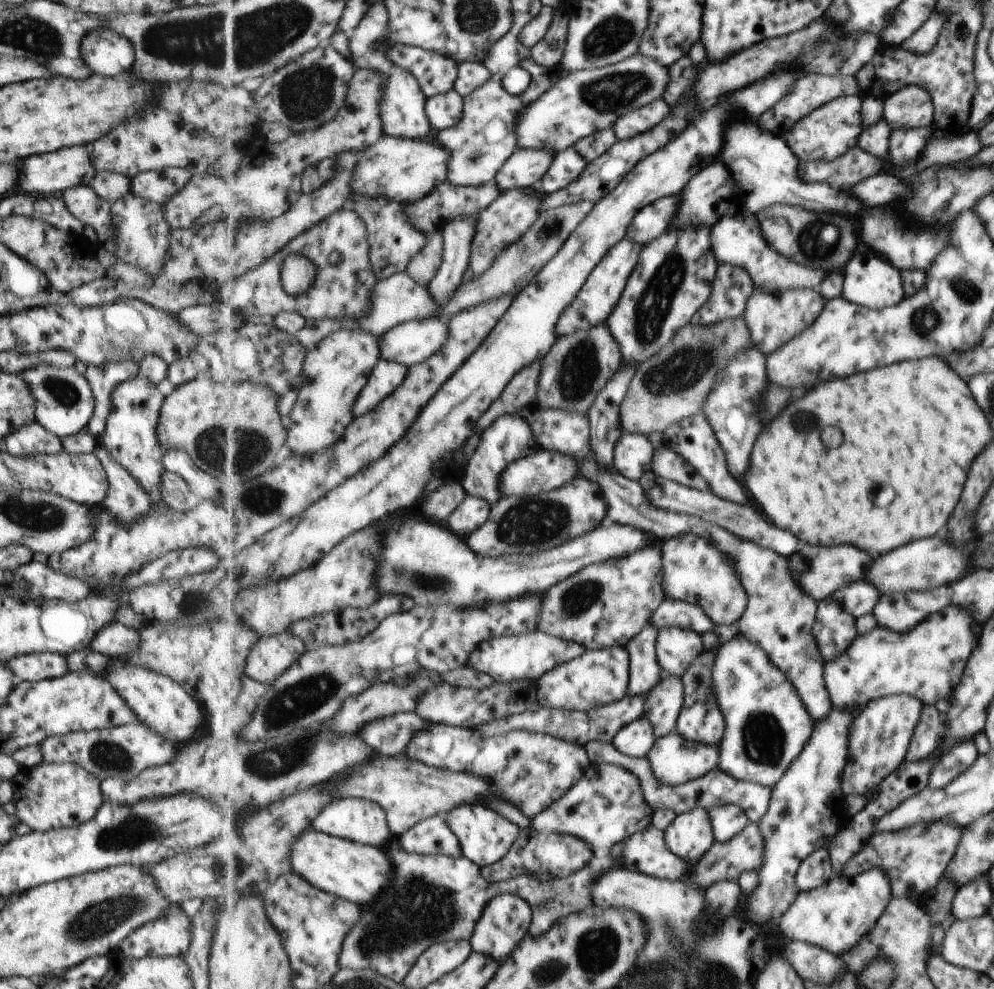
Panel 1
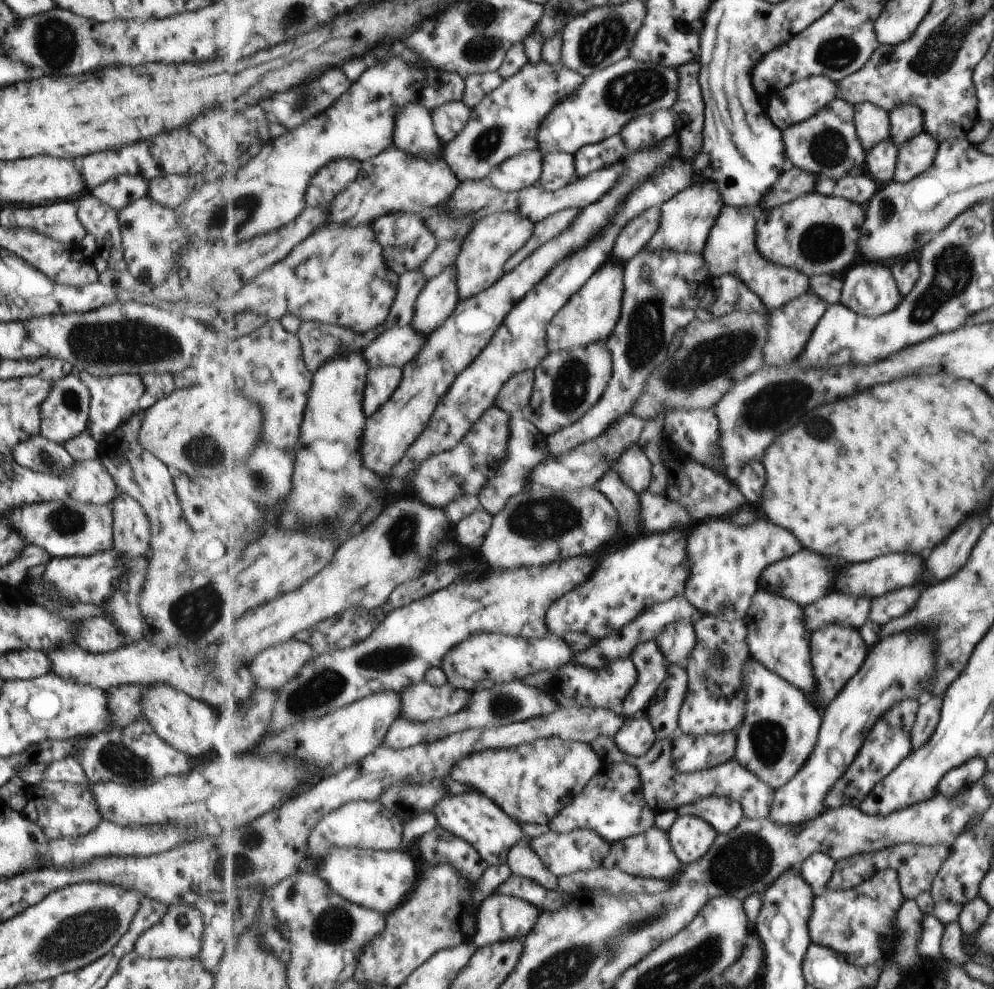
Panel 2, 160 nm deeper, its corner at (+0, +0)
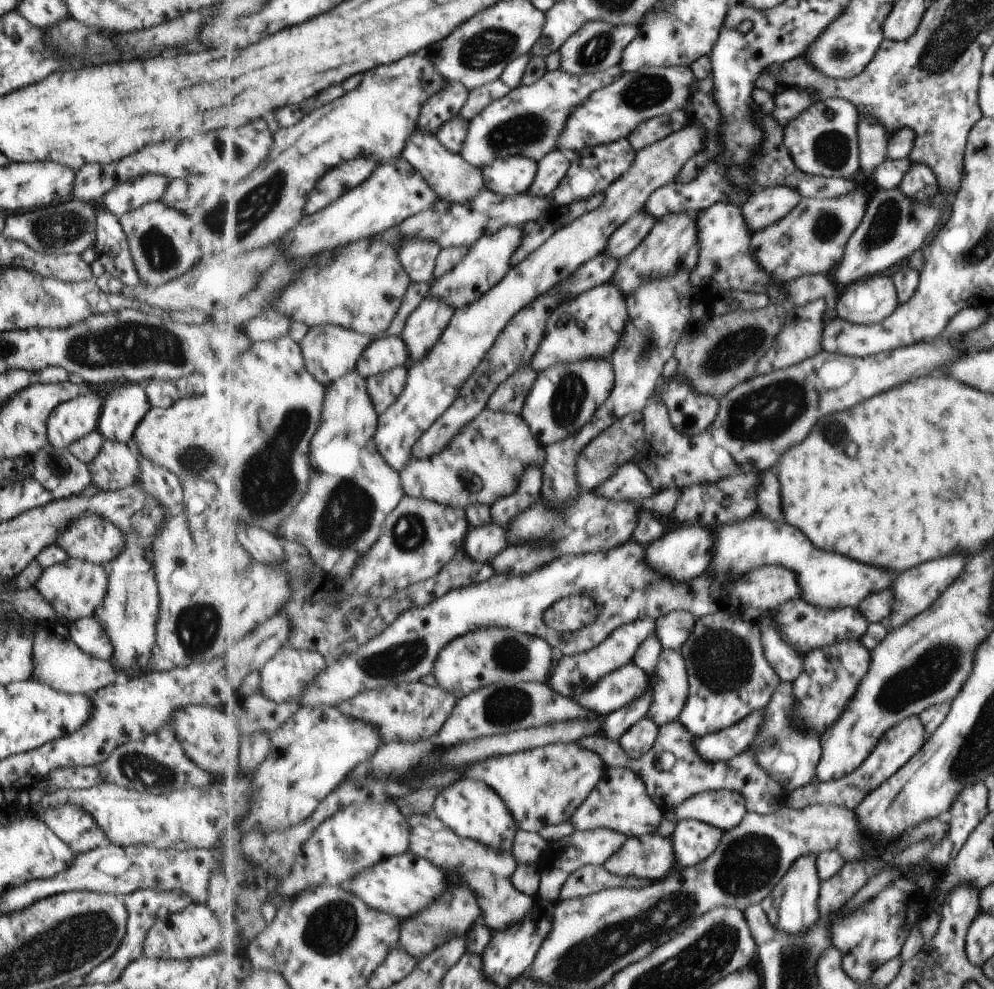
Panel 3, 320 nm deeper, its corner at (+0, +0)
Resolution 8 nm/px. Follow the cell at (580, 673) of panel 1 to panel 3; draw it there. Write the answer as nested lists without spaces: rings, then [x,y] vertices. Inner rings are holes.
[[[633,662],[604,676],[590,690],[573,696],[573,699],[604,718],[623,707],[629,707],[649,690],[650,676]]]

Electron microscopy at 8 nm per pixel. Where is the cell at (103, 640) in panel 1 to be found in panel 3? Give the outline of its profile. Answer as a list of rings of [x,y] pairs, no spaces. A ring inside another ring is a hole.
[[[83,617],[67,624],[67,630],[73,644],[81,652],[94,659],[109,660],[113,652],[109,637],[100,624],[91,617]]]

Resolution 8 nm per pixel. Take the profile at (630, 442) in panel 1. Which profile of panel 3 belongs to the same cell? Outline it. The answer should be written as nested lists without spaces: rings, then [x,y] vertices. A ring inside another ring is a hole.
[[[635,462],[623,465],[617,472],[598,486],[594,492],[603,498],[617,502],[637,501],[652,497],[656,488],[652,485],[649,477]]]

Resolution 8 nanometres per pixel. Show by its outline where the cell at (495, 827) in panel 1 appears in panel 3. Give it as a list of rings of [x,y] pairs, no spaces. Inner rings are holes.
[[[459,779],[456,783],[441,789],[434,801],[434,811],[459,836],[473,839],[494,849],[513,848],[513,838],[519,829],[504,798],[484,780]]]

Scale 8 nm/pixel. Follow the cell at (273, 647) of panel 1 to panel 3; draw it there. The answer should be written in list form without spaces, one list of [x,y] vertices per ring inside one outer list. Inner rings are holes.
[[[285,646],[259,672],[262,678],[260,687],[266,697],[281,703],[299,703],[306,687],[327,670],[329,666],[325,657],[317,651],[299,650]]]

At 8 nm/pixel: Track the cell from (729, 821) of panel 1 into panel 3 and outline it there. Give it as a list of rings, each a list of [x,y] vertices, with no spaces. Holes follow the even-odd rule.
[[[719,789],[700,792],[676,809],[664,812],[664,816],[676,824],[682,820],[695,819],[728,831],[739,826],[748,811],[746,798],[740,792]]]

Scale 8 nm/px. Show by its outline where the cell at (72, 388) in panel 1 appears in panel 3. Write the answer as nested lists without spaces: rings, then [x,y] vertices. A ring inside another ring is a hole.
[[[90,391],[84,395],[72,398],[58,404],[47,417],[46,439],[53,448],[65,449],[68,444],[79,440],[87,433],[96,430],[97,419],[100,415],[102,400]]]

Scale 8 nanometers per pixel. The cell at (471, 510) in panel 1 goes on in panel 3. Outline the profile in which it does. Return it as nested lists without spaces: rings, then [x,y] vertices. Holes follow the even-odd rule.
[[[493,522],[479,529],[471,527],[464,544],[464,549],[471,558],[489,564],[507,547],[509,547],[508,532]]]

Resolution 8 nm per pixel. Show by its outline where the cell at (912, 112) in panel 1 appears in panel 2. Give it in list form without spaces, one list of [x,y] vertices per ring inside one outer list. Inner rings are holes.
[[[898,105],[889,111],[889,140],[897,148],[921,132],[922,111],[916,105]]]

